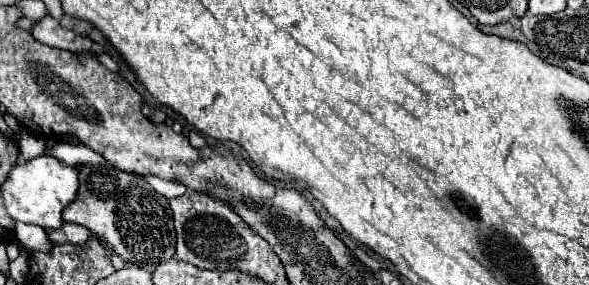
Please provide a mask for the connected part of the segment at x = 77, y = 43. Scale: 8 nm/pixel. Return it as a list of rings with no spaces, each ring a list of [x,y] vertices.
[[[50,16],[38,20],[38,22],[32,26],[30,34],[32,34],[38,42],[42,42],[42,44],[46,44],[46,46],[52,46],[52,48],[70,50],[70,52],[80,52],[80,50],[102,52],[100,46],[92,44],[92,42],[90,42],[88,38],[84,38],[84,36],[76,36],[74,32],[64,30],[64,28],[60,26],[60,22],[56,22],[56,20],[50,18]]]

